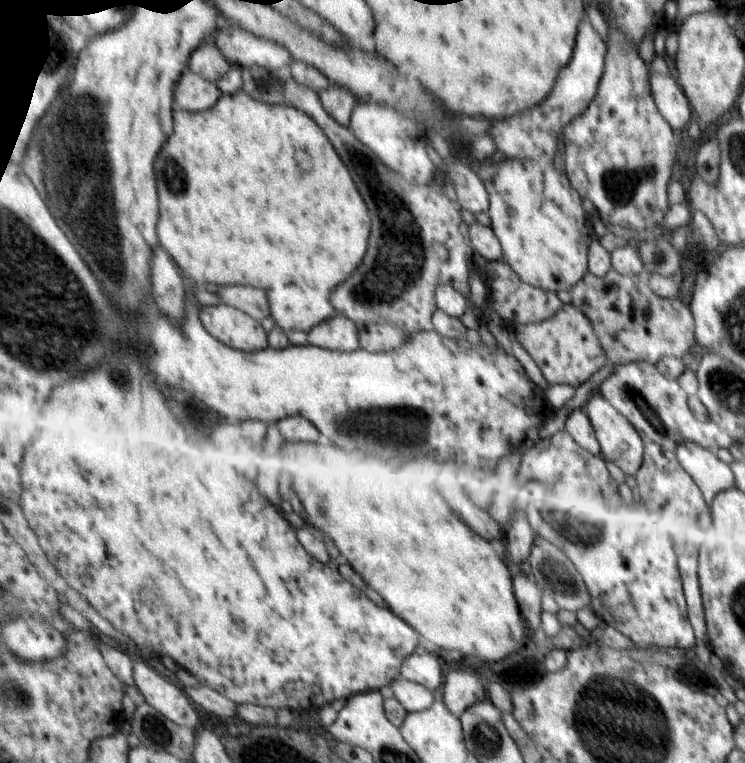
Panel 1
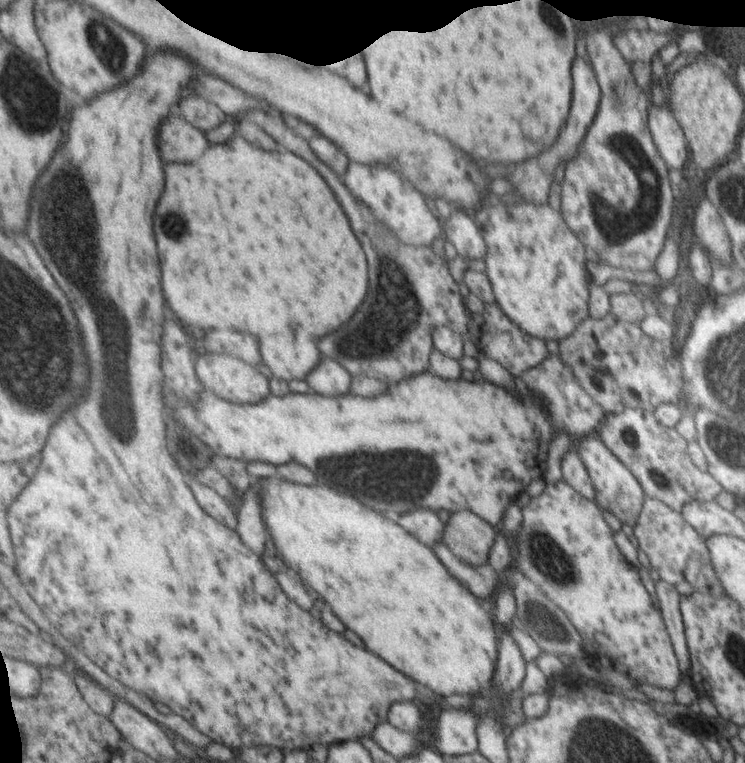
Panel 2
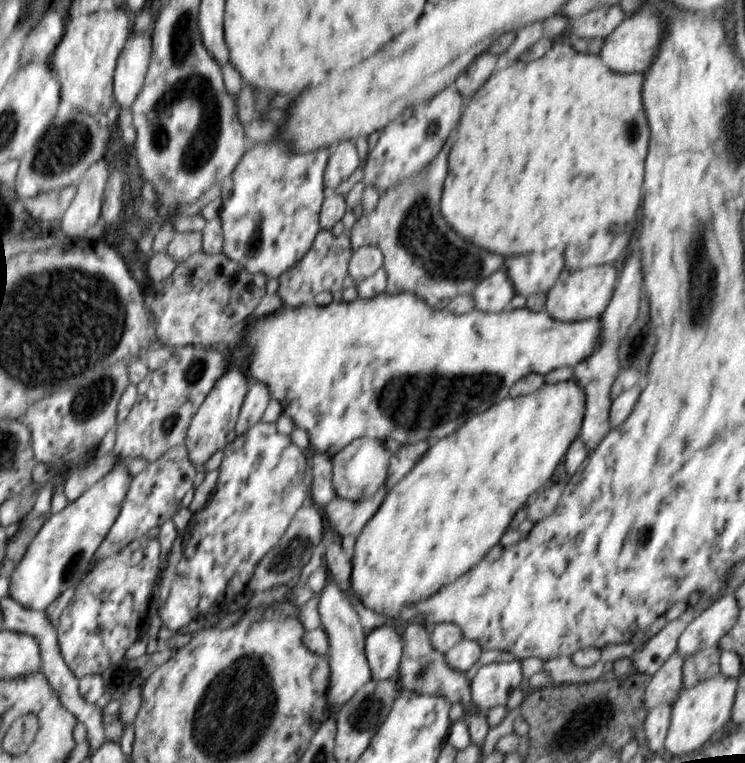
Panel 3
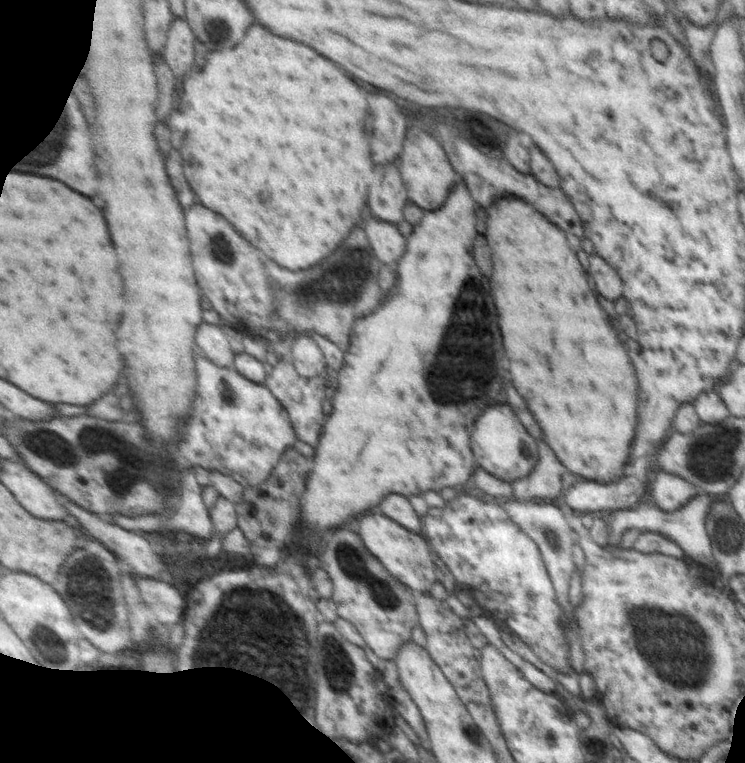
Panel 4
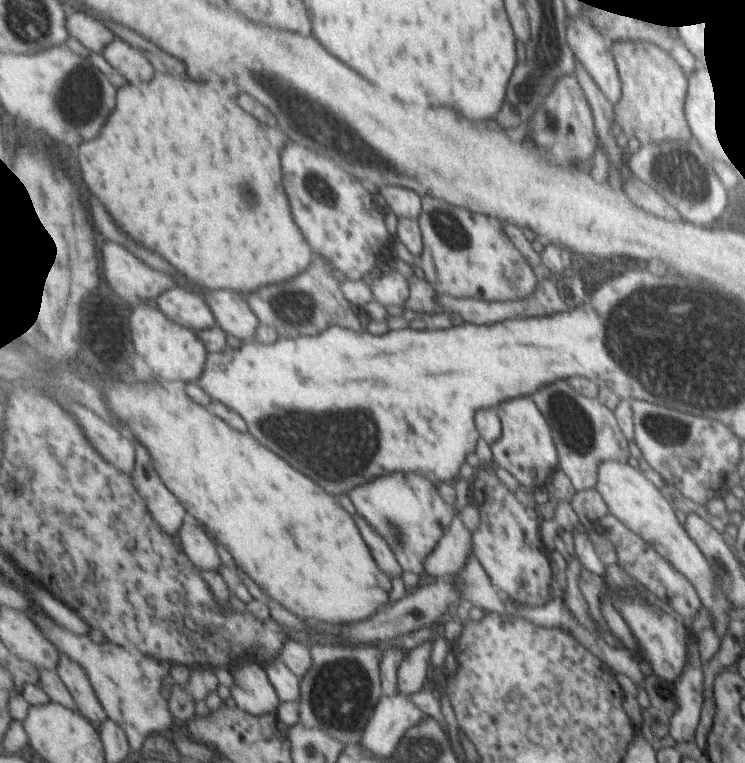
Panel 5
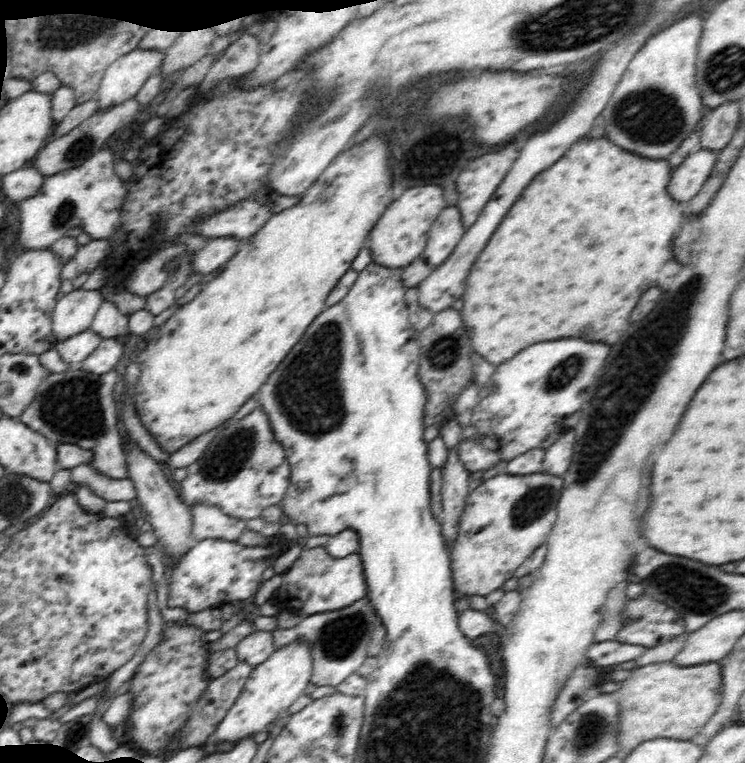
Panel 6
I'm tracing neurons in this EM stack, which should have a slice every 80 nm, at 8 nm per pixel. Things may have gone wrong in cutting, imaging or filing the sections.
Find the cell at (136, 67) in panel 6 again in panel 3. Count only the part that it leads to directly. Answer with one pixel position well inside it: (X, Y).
(713, 622)

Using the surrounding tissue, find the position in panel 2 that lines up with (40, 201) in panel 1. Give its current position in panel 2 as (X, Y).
(35, 250)

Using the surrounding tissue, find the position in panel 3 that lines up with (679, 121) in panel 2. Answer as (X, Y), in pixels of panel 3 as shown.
(121, 65)

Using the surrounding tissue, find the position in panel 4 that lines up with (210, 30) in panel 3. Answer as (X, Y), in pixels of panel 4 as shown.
(36, 410)

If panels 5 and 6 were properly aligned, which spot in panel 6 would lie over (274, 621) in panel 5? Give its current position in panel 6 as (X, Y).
(137, 337)

